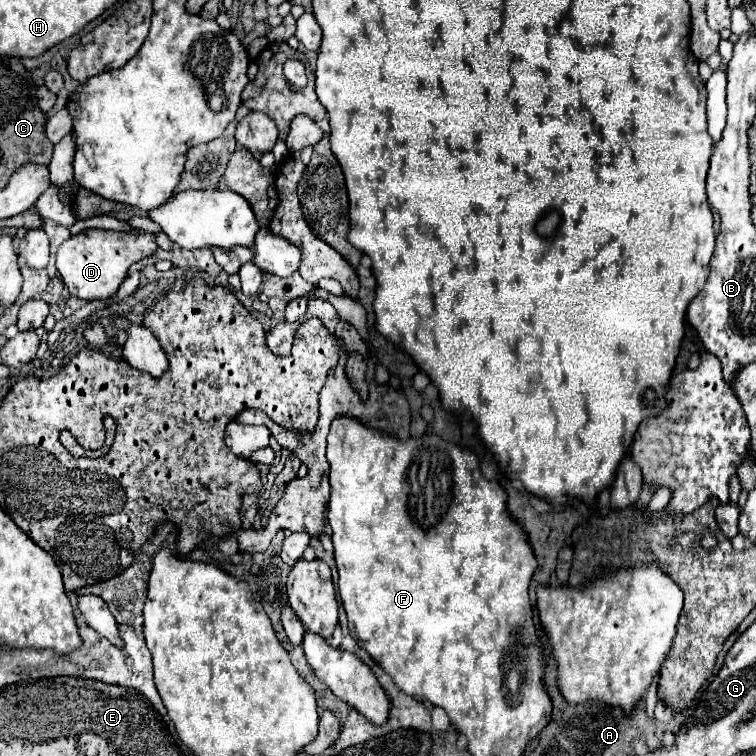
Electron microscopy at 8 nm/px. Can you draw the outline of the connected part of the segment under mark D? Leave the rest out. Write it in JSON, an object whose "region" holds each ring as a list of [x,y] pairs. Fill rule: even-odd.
{"region":[[[90,228],[60,244],[56,268],[72,296],[86,302],[108,302],[124,282],[130,264],[142,260],[142,256],[154,254],[156,248],[156,240],[148,232],[128,234]]]}

